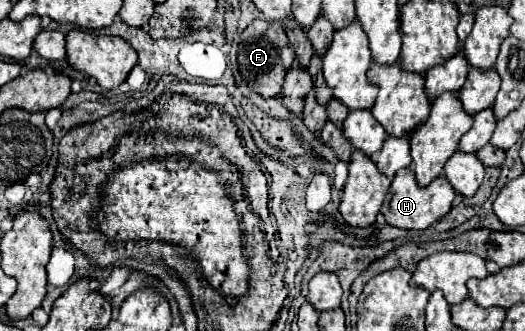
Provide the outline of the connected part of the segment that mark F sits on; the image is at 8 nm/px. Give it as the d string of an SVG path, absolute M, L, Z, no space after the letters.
M254 20L240 34L238 72L246 82L246 86L250 86L262 98L272 98L280 94L284 76L292 68L292 62L294 62L294 50L288 48L286 28L282 24L266 24L266 20Z

